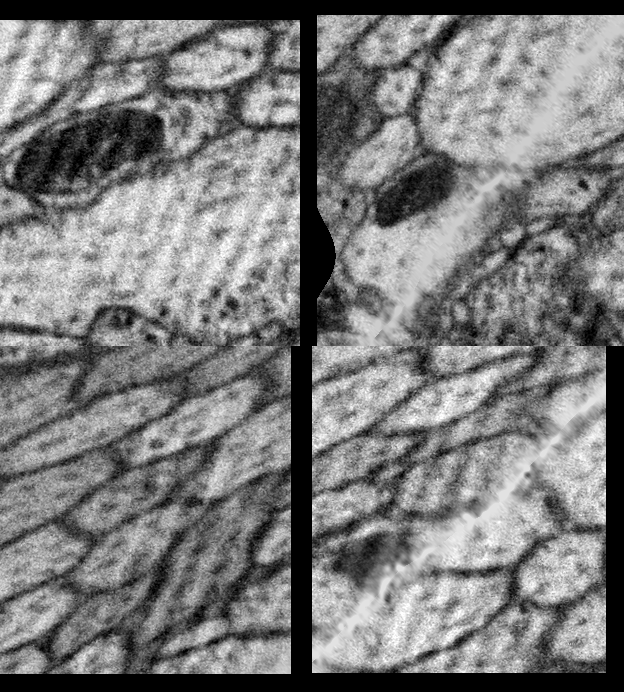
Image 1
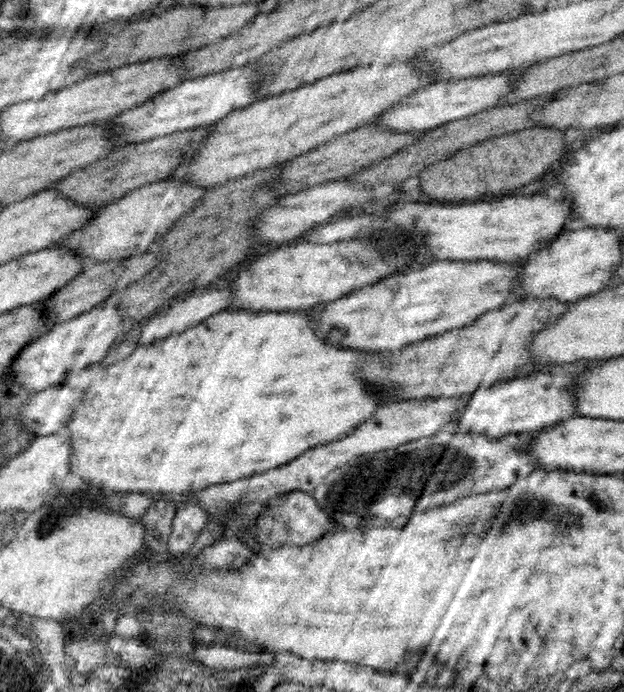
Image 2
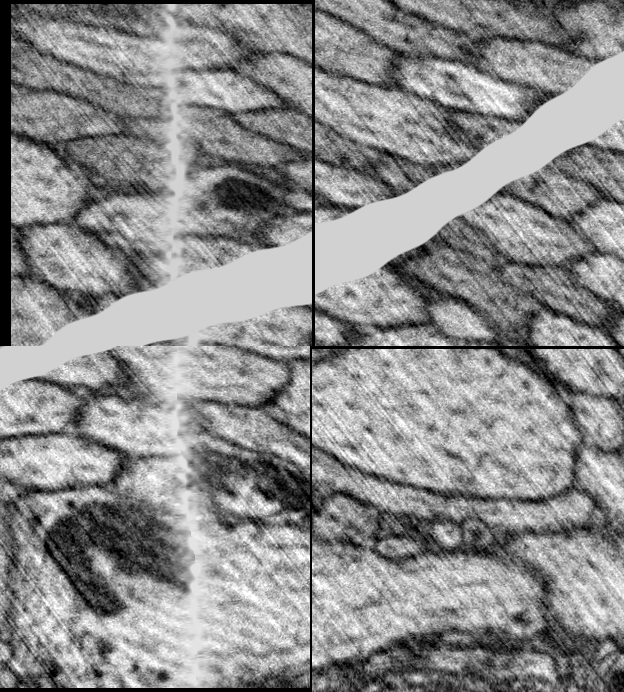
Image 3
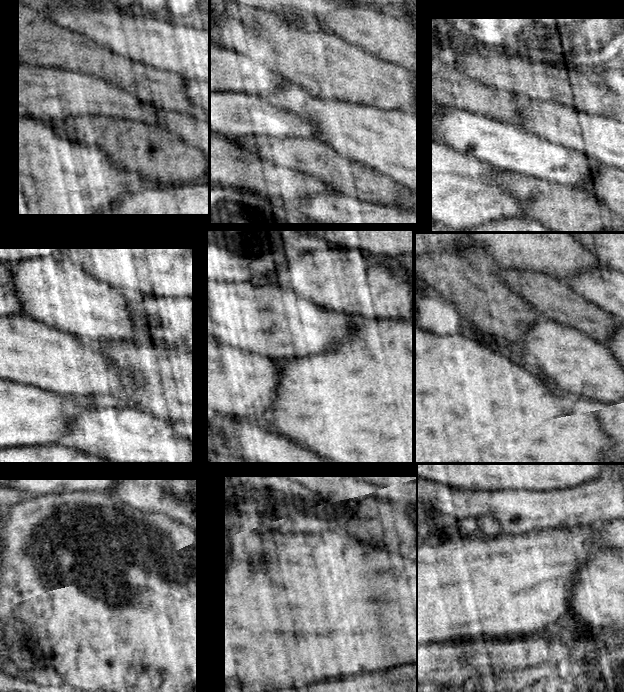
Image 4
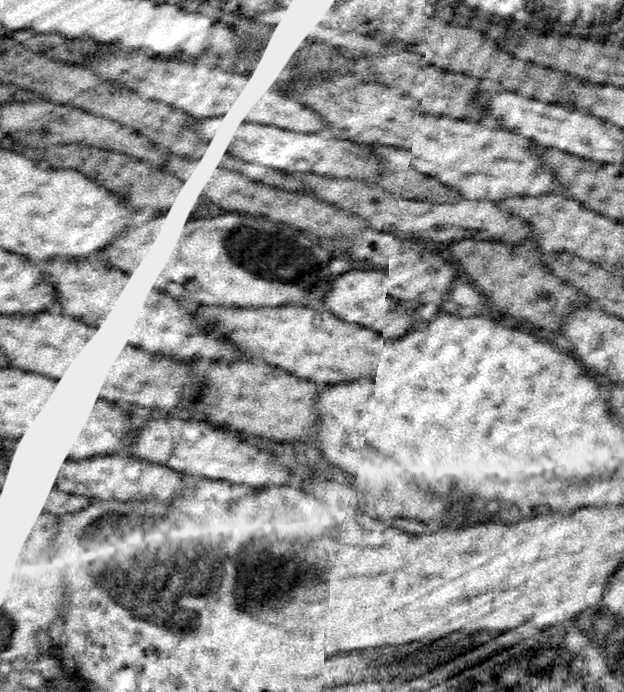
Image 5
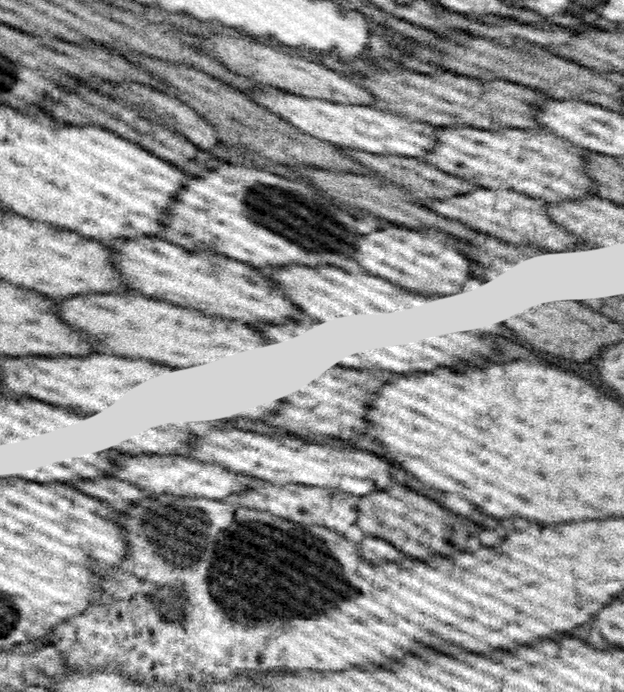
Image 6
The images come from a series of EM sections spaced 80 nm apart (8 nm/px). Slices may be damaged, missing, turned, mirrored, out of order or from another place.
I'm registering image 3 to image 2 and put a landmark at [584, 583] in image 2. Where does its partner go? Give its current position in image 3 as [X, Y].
[47, 610]

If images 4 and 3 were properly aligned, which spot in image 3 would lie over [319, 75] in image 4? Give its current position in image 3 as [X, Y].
[326, 57]

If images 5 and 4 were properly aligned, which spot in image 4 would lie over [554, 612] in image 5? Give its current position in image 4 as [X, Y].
[533, 619]

